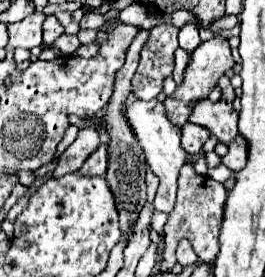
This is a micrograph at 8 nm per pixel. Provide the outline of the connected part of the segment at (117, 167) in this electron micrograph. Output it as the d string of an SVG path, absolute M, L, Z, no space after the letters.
M140 31L132 45L128 47L128 53L126 53L126 63L124 67L116 73L116 85L114 85L114 93L112 93L112 99L104 111L104 117L102 117L102 125L100 125L100 133L106 133L110 137L110 143L108 143L108 153L110 153L110 161L108 161L108 173L106 173L106 181L114 193L114 199L116 199L116 209L120 213L120 229L122 233L126 233L130 229L130 225L136 221L136 217L140 215L140 209L146 205L146 181L144 181L144 175L146 175L146 161L144 161L144 153L136 141L136 137L132 135L132 129L128 127L128 121L124 117L124 101L128 99L130 95L130 81L132 81L132 73L136 73L136 67L138 67L138 61L140 61L140 51L144 47L144 43L148 41L148 31Z

